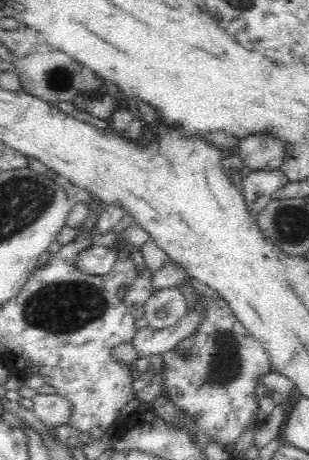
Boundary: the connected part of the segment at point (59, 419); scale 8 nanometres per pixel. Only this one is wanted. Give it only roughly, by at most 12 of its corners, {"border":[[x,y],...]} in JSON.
{"border":[[37,393],[32,411],[49,428],[65,424],[69,401]]}

